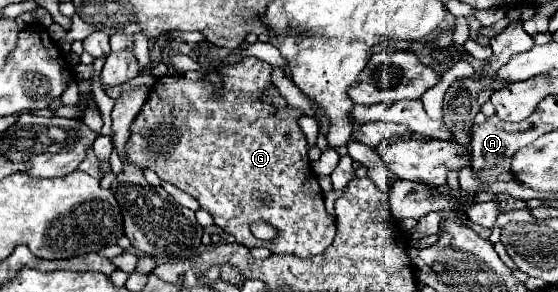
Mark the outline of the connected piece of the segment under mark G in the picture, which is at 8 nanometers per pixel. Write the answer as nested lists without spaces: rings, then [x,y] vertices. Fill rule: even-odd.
[[[242,58],[240,62],[236,64],[218,64],[218,74],[222,78],[222,88],[216,88],[210,80],[190,80],[186,76],[162,76],[154,82],[154,86],[150,88],[150,94],[148,94],[148,100],[146,104],[142,106],[142,110],[138,112],[138,118],[134,118],[134,126],[130,126],[130,138],[126,142],[126,162],[138,166],[140,170],[154,170],[160,180],[166,180],[170,184],[174,184],[176,188],[180,188],[182,192],[190,194],[192,198],[198,200],[200,208],[206,210],[212,218],[214,218],[214,224],[220,226],[222,230],[226,230],[228,234],[232,234],[236,238],[238,244],[244,244],[246,248],[256,248],[256,246],[268,246],[270,252],[274,254],[292,254],[292,256],[300,256],[300,258],[310,258],[310,256],[316,256],[316,254],[322,254],[334,240],[334,234],[336,234],[336,228],[334,228],[334,222],[332,218],[328,216],[326,208],[324,208],[324,194],[318,186],[318,180],[316,180],[316,174],[312,172],[312,166],[310,166],[310,160],[308,160],[308,144],[306,144],[306,136],[304,132],[300,130],[298,126],[298,120],[304,116],[302,110],[298,108],[292,108],[292,106],[284,106],[284,108],[278,108],[266,100],[262,100],[262,96],[266,94],[266,90],[272,84],[272,66],[264,60],[258,60],[258,58]],[[254,222],[266,222],[270,224],[274,230],[276,230],[276,238],[272,240],[258,240],[250,226]]]

